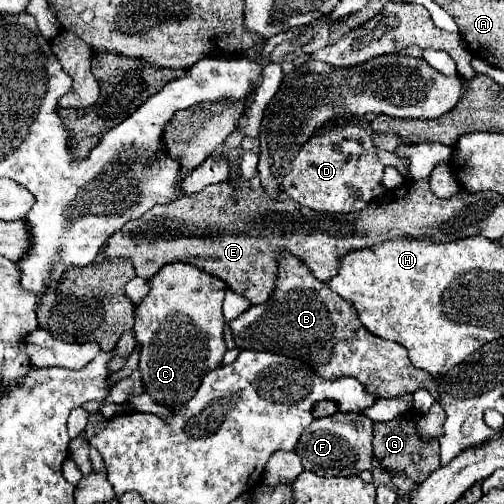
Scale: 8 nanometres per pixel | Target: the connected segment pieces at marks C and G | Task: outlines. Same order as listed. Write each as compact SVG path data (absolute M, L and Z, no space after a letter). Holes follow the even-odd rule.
M170 263L150 279L150 293L136 307L134 333L142 343L140 373L146 393L160 405L174 409L192 399L202 377L220 367L226 353L222 339L224 315L222 301L228 287L188 263Z
M406 411L402 415L398 415L396 419L388 421L388 423L374 423L374 457L378 459L378 463L390 471L392 475L402 475L408 479L412 479L414 483L422 483L432 471L440 469L440 457L438 457L438 443L422 443L418 441L418 431L416 431L416 421L422 417L420 411ZM414 455L420 455L420 461L414 461Z

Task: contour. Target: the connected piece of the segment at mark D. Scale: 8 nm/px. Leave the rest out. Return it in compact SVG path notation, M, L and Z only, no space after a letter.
M344 123L328 135L312 137L292 161L292 171L280 185L294 201L322 213L352 213L364 209L372 199L372 189L380 185L384 165L376 155L376 147L366 129Z

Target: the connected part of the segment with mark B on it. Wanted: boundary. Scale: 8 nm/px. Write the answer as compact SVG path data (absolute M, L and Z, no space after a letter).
M290 253L282 255L278 285L272 297L262 305L252 305L240 317L232 319L228 327L232 329L238 349L272 351L300 359L322 379L354 377L374 397L390 399L424 387L438 399L436 379L430 373L416 369L400 343L368 333L352 305L330 291L326 283L318 281L308 267L304 267L304 263Z

